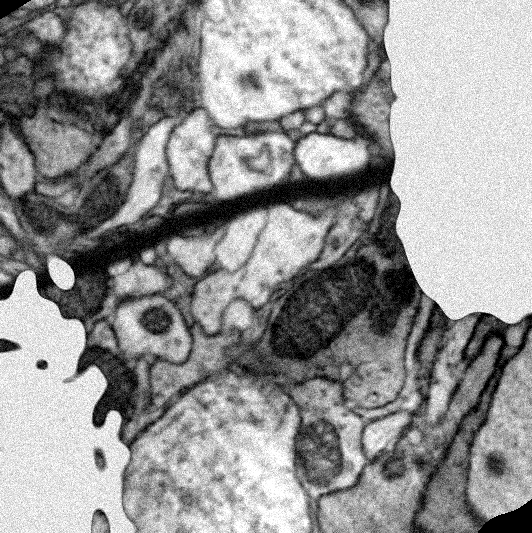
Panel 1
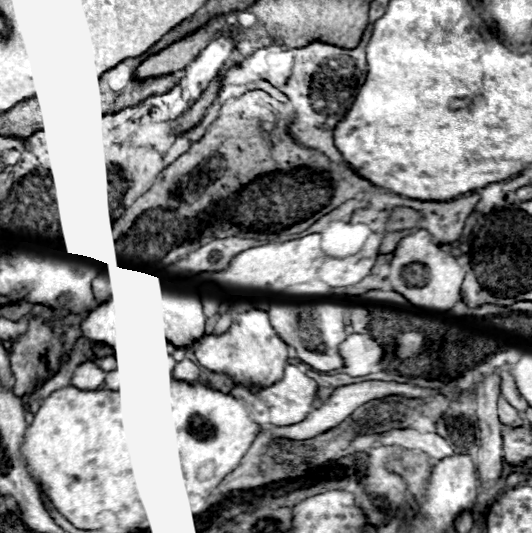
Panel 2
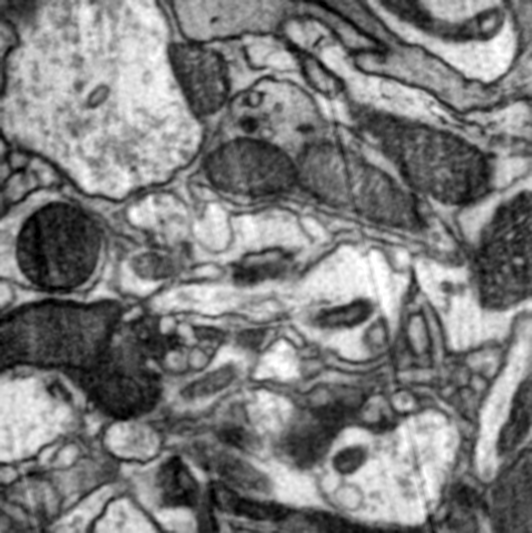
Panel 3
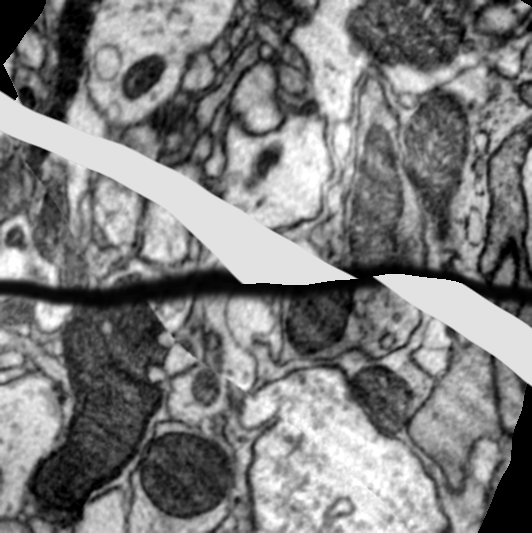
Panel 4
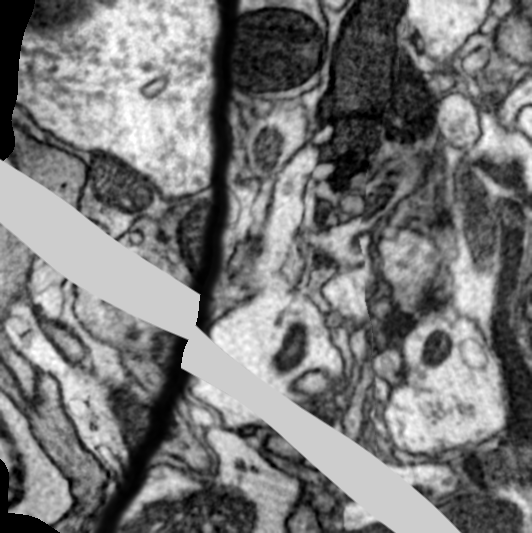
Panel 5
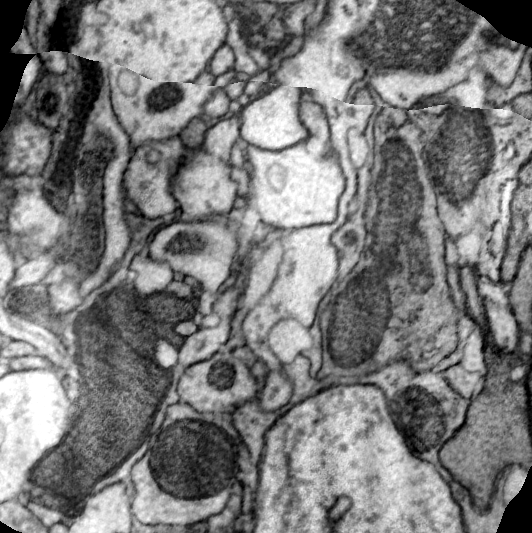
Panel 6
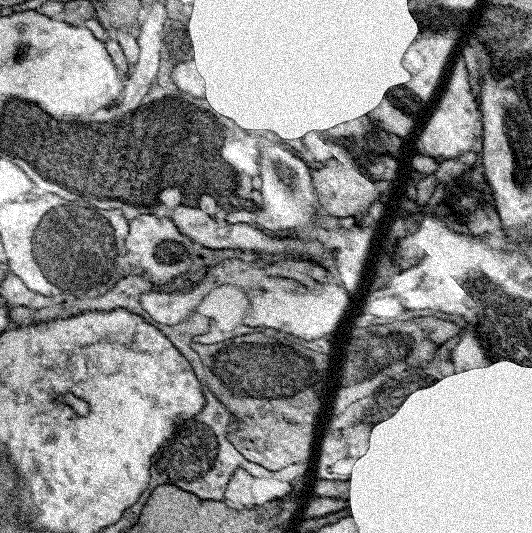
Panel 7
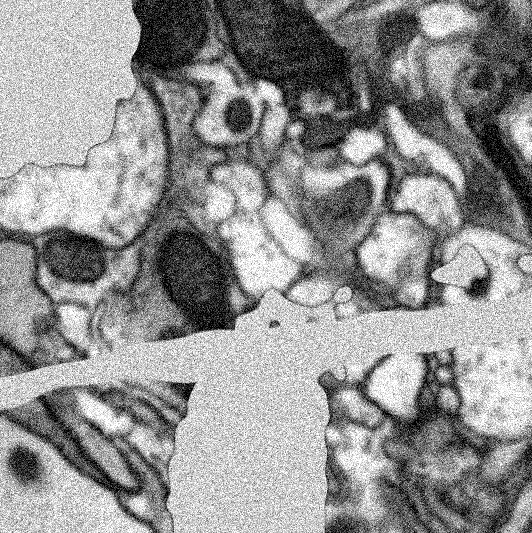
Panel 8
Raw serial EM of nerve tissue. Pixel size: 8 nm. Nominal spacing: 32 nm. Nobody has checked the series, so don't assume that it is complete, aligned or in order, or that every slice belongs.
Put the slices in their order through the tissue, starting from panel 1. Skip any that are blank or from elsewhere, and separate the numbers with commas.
1, 8, 2, 6, 7, 4, 5, 3

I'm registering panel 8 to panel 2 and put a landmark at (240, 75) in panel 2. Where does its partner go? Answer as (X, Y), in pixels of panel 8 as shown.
(91, 348)

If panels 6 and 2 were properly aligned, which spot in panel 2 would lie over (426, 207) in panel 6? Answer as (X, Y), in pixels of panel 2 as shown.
(150, 202)

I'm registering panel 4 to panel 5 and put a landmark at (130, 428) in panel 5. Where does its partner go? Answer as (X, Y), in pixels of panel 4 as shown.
(450, 198)

